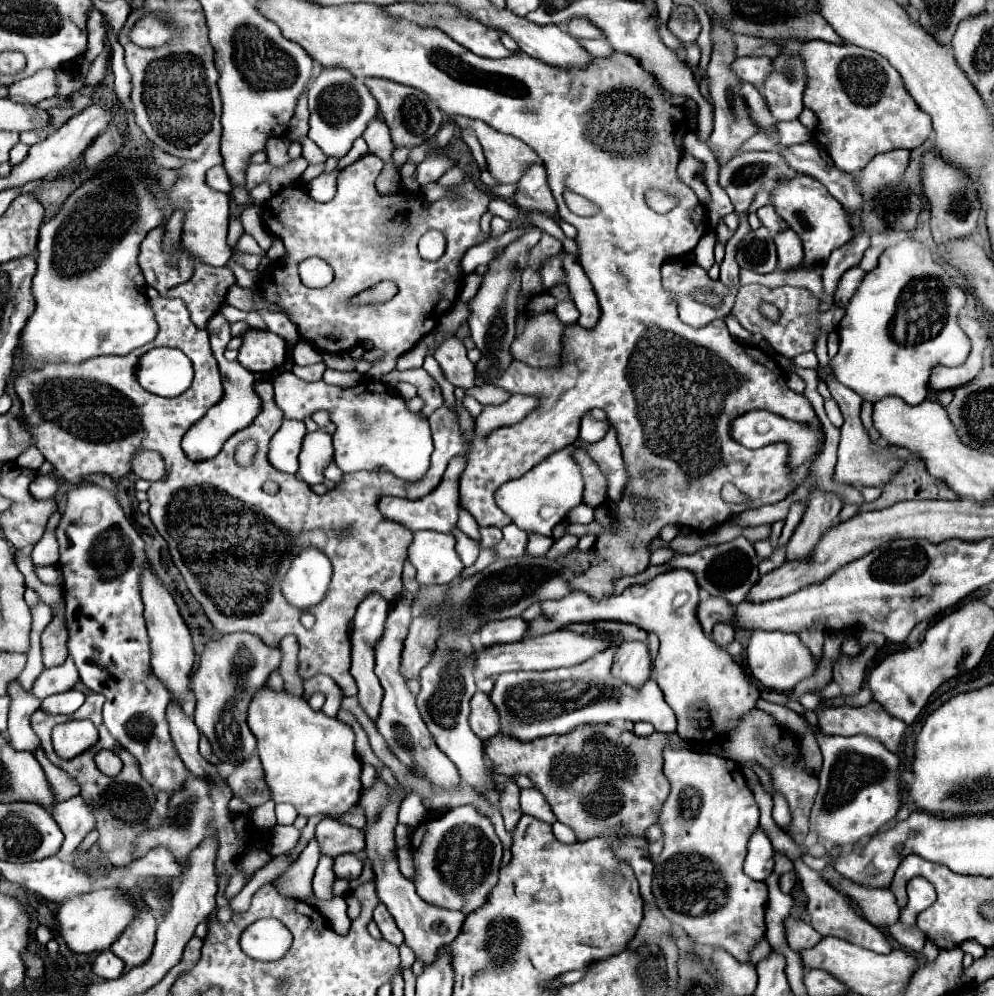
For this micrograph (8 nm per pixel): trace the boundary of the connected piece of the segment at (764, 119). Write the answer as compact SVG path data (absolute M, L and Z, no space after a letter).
M742 83L742 97L748 105L748 111L750 111L750 117L762 127L762 129L770 129L776 119L770 115L768 111L768 105L764 101L764 97L758 93L758 89L750 83Z

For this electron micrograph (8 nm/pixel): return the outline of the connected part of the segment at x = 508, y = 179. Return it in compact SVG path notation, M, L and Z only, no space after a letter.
M457 116L456 124L461 130L473 130L484 149L488 171L498 183L518 183L518 177L522 177L522 169L526 169L526 165L542 163L542 159L526 143L512 135L500 135L483 121Z

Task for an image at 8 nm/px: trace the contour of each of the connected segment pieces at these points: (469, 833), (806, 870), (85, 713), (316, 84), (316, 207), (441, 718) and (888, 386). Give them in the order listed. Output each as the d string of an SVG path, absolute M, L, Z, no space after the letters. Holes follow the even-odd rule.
M474 805L454 807L428 823L420 823L412 833L416 867L416 893L430 905L472 913L482 907L498 881L502 843L494 833L492 821Z
M794 859L794 873L798 875L800 879L800 885L804 889L804 893L808 895L808 913L810 913L810 925L822 935L822 937L840 937L844 941L850 941L854 945L860 945L864 949L870 949L874 953L890 953L892 947L888 943L888 939L884 937L884 933L870 925L866 919L862 919L858 913L854 913L854 909L850 907L848 899L844 895L840 895L836 889L832 889L828 883L822 881L820 873L818 871L812 871L810 867L804 865L802 859Z
M92 693L92 695L86 697L84 705L82 705L76 713L72 713L72 715L50 715L50 713L46 713L46 711L42 711L42 709L34 711L32 717L30 717L30 725L32 725L34 733L40 737L42 749L46 751L48 759L50 759L56 767L60 767L60 769L64 769L66 773L70 773L70 775L80 783L80 789L82 789L80 795L82 795L82 797L86 799L86 803L94 809L94 815L96 815L96 821L98 821L98 823L96 823L96 829L98 829L98 833L100 833L98 843L100 843L100 847L102 847L106 859L110 861L110 865L114 865L114 867L128 867L128 865L134 861L134 841L136 841L136 837L142 835L142 833L148 831L148 829L156 829L156 827L162 823L162 819L158 817L158 813L156 813L156 809L154 809L154 807L156 807L156 805L154 805L154 803L156 803L156 793L154 793L154 789L142 779L140 769L138 769L138 761L136 761L126 749L122 749L122 747L118 745L118 741L110 735L110 731L104 727L104 723L102 723L102 705L104 705L104 697L102 697L100 693ZM74 719L90 719L90 721L96 725L96 729L98 729L98 733L100 733L100 739L98 739L96 745L92 745L92 747L86 749L84 753L76 755L74 759L60 759L60 757L54 753L54 749L50 747L50 729L52 729L52 723L66 723L66 721L74 721ZM114 747L116 747L116 755L122 759L124 767L122 767L120 775L116 775L116 777L106 777L106 775L102 775L102 773L96 769L92 757L94 757L94 753L96 753L98 749L110 749L110 751L112 751Z
M326 67L308 87L308 105L310 105L310 131L308 137L330 157L344 157L352 147L354 139L362 137L364 129L378 115L378 103L366 89L366 85L348 69Z
M376 155L360 157L358 161L354 161L352 165L348 165L346 169L340 171L340 185L338 185L336 197L328 203L314 201L296 181L290 181L288 185L284 185L266 203L262 217L264 217L264 223L270 229L270 233L284 241L286 255L278 263L274 263L270 267L270 271L264 273L264 277L260 279L260 283L256 287L244 289L244 287L232 285L226 295L226 303L236 309L242 309L242 311L256 311L260 303L286 311L290 321L298 327L300 337L304 341L308 341L312 347L320 349L322 353L346 353L352 347L358 347L366 339L372 341L374 349L382 349L384 352L383 357L376 360L369 370L369 374L366 374L367 377L376 379L376 381L382 381L385 374L395 369L400 355L410 351L424 335L428 335L438 325L438 317L444 315L452 307L452 303L456 301L456 297L460 293L460 281L464 277L460 261L462 261L466 249L480 245L482 241L488 239L488 235L484 235L484 239L482 239L482 229L480 229L480 217L488 209L488 197L484 201L486 193L480 191L474 183L464 183L464 185L456 187L456 191L462 193L460 201L440 199L440 201L430 203L420 195L406 195L402 191L382 195L382 193L378 193L378 189L374 185L382 167L384 167L384 163ZM394 205L406 207L406 209L394 211L392 209ZM428 229L438 229L446 237L446 253L438 261L424 261L416 249L418 239ZM308 257L324 259L334 269L334 283L330 283L324 289L308 289L306 285L302 285L302 281L298 277L298 263ZM380 281L396 283L398 293L394 295L394 299L390 299L382 305L368 305L368 307L352 307L348 303L348 299L352 295L356 295Z
M454 635L452 639L440 639L438 647L432 655L428 667L420 671L420 693L416 705L426 721L436 745L450 757L450 761L458 767L460 777L480 791L490 791L492 773L488 771L488 761L484 759L484 743L472 733L468 725L470 705L468 701L476 693L474 677L472 677L472 643L468 635Z
M902 239L888 247L876 269L868 271L846 305L846 313L838 323L840 351L830 359L834 377L856 391L864 401L876 403L882 397L896 395L908 405L918 405L928 395L928 379L934 365L960 365L970 353L970 341L958 325L958 311L966 305L966 293L952 281L946 267L934 261L930 249L914 239Z

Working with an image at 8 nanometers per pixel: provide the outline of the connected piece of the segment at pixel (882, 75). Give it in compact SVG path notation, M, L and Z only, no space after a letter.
M804 41L800 43L798 55L802 57L802 65L806 69L804 105L812 109L818 117L818 125L814 127L812 137L834 159L834 165L838 169L848 173L858 173L878 153L886 153L892 149L916 149L930 137L932 133L930 115L926 115L920 107L916 109L916 101L904 89L898 71L884 57L878 57L878 53L866 51L856 45Z

